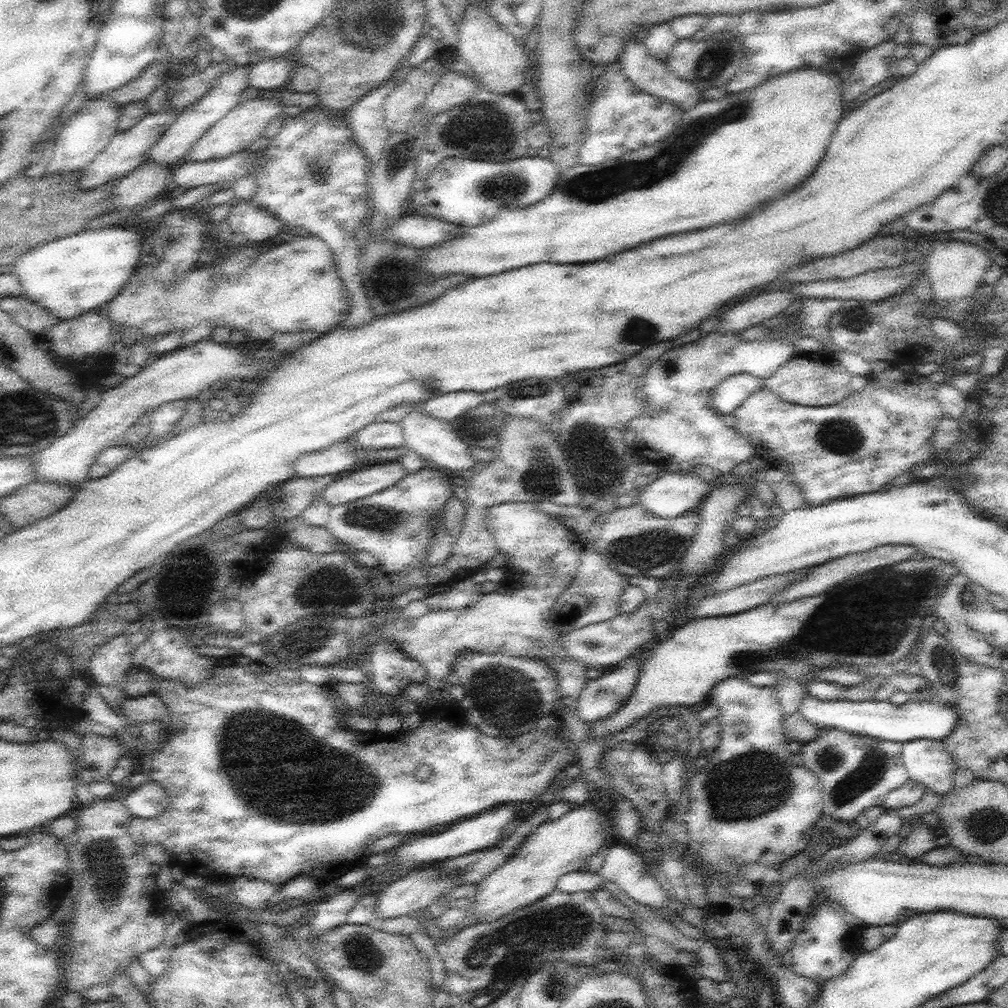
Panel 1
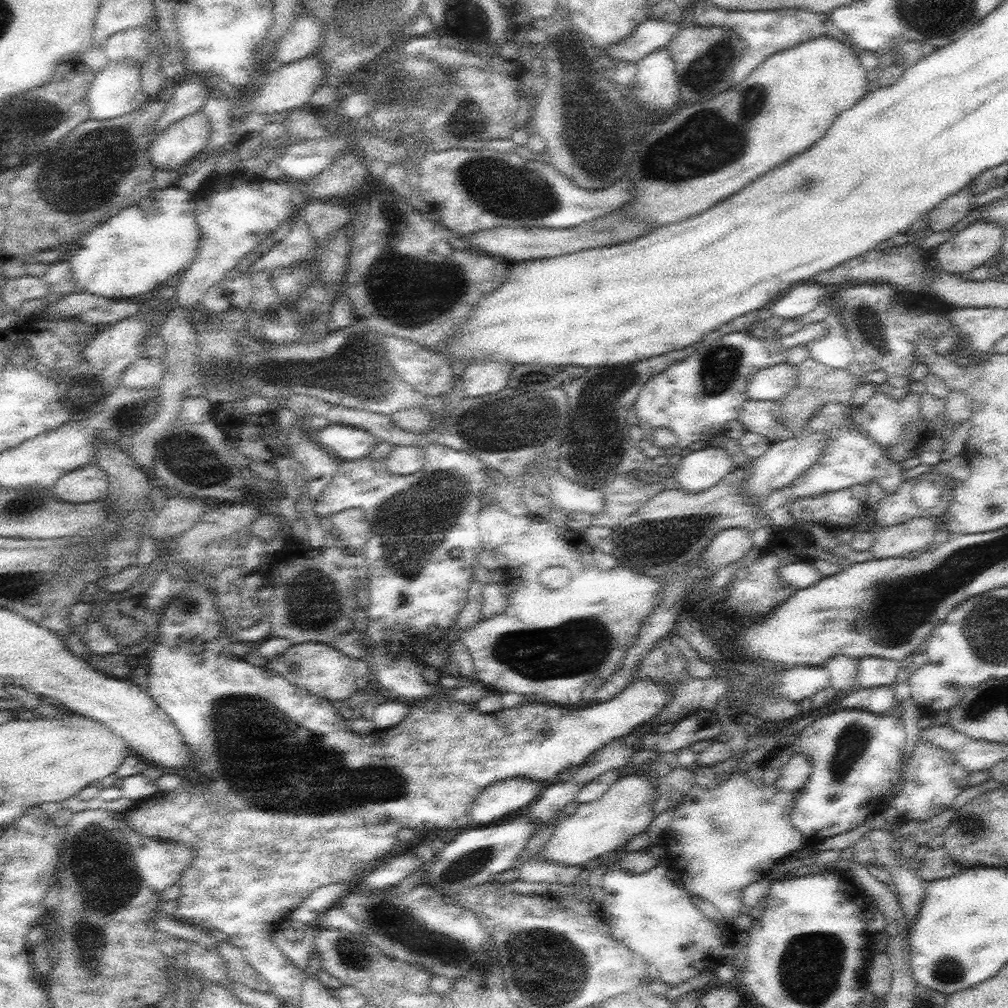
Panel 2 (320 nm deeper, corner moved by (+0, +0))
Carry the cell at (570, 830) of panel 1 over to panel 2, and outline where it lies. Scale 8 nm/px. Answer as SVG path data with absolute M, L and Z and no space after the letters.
M629 769L623 771L623 775L598 800L580 804L570 816L560 816L551 829L552 837L535 857L562 866L584 867L586 862L626 846L634 836L645 833L651 826L655 815L654 803L659 797L656 787L642 773Z

